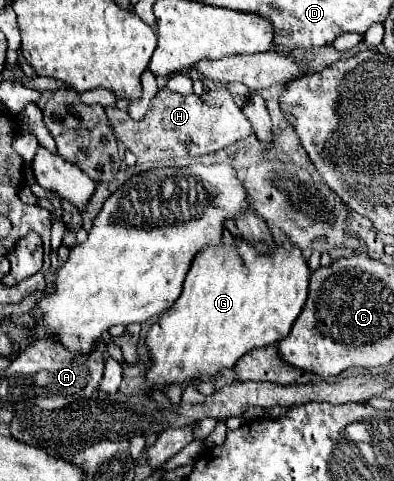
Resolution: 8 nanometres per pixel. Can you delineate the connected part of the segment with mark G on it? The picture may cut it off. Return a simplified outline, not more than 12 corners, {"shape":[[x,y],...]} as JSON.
{"shape":[[204,247],[146,337],[150,389],[286,339],[298,247]]}

